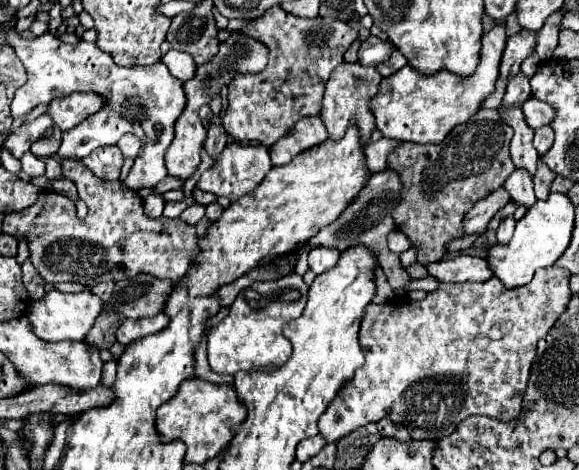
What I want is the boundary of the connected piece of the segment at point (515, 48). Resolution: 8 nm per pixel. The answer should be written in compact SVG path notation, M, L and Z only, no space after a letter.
M522 30L516 36L510 36L506 40L506 48L502 52L502 62L500 62L500 76L496 80L496 90L480 104L480 108L500 108L504 92L506 92L506 82L520 72L522 60L536 48L536 32L526 32Z

